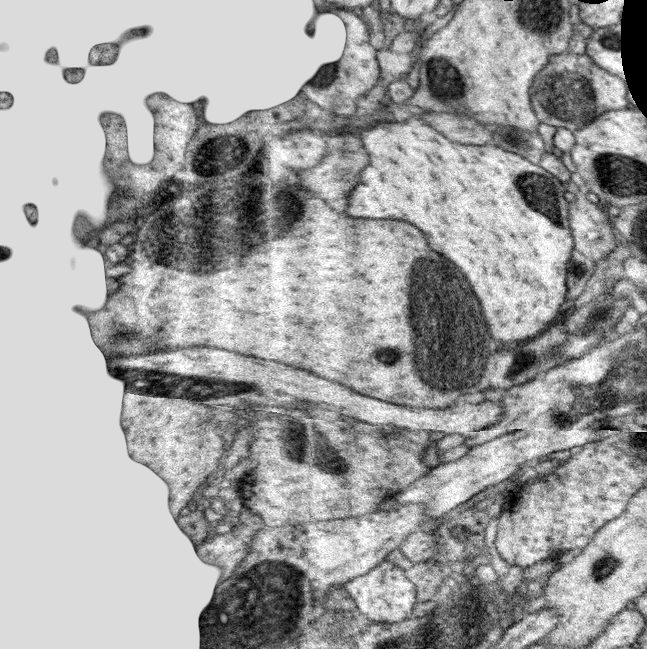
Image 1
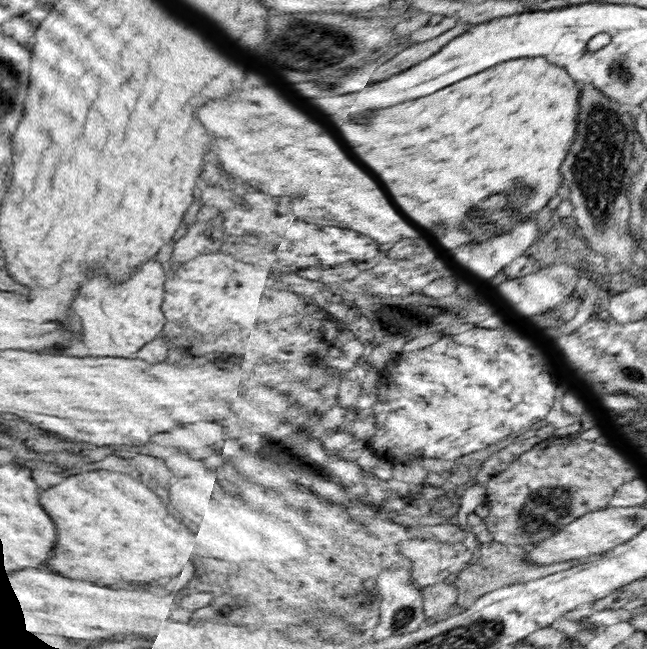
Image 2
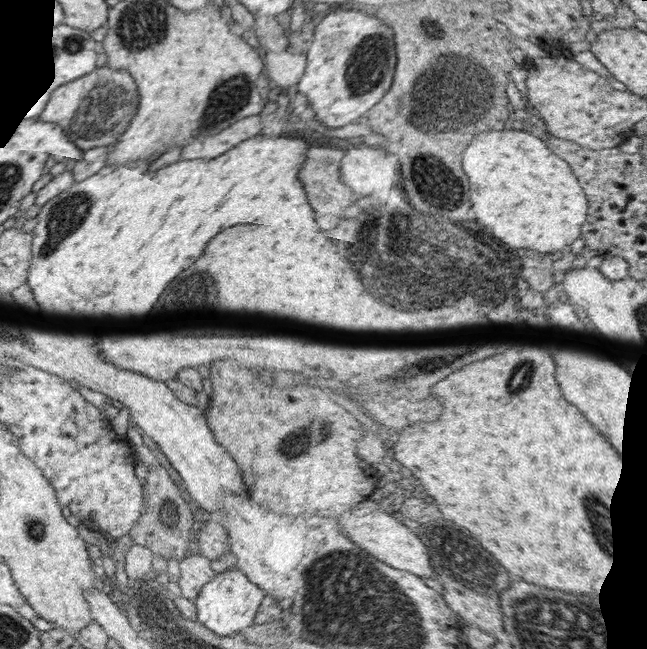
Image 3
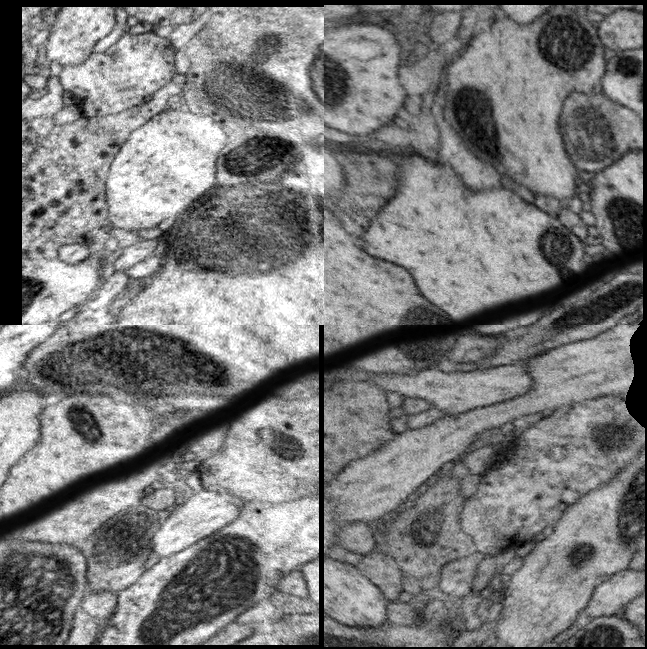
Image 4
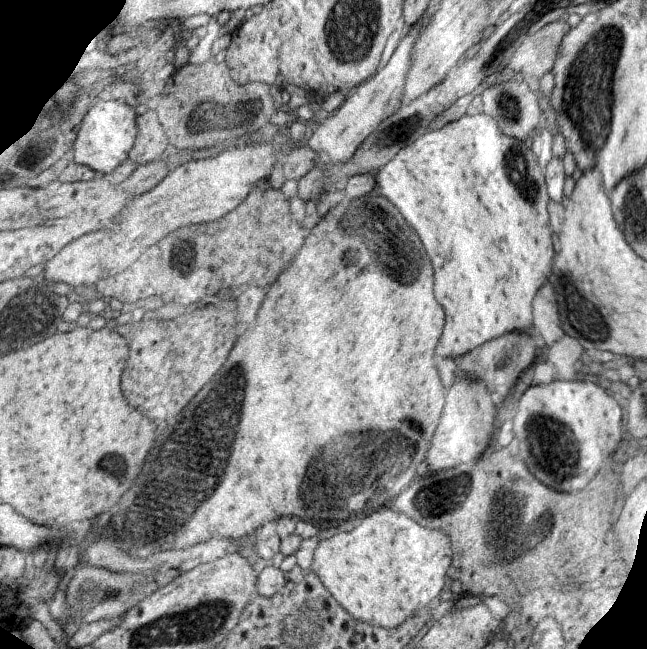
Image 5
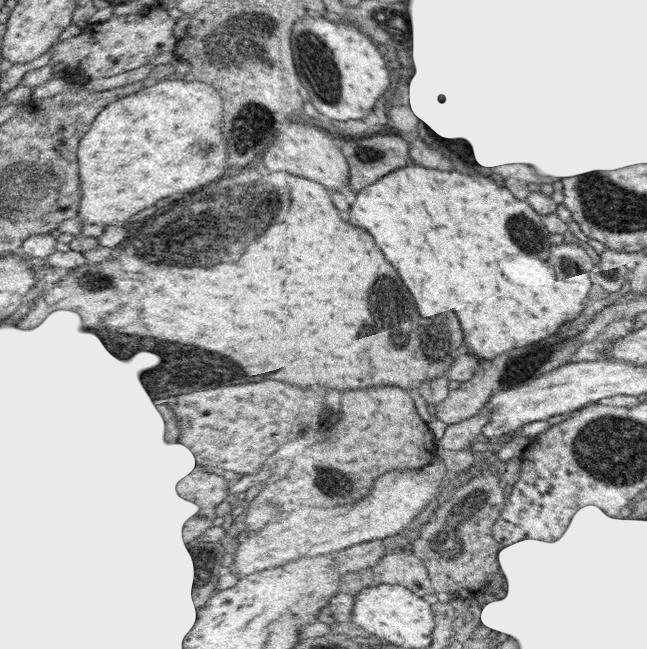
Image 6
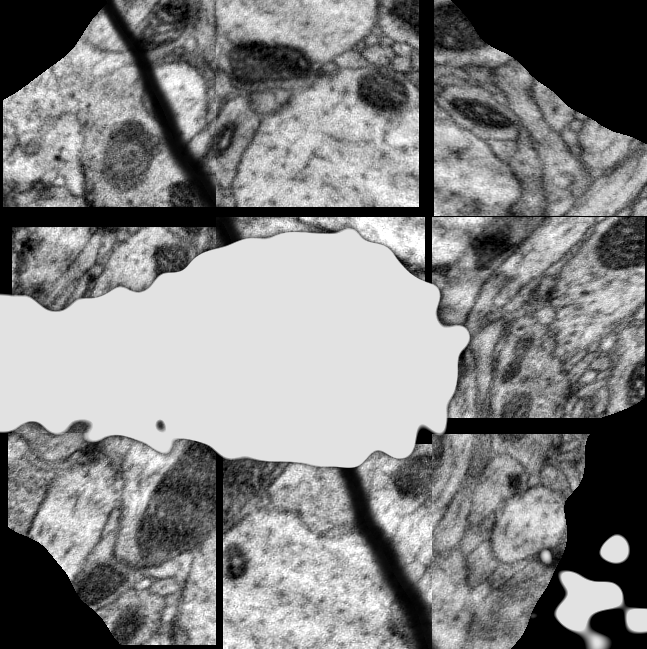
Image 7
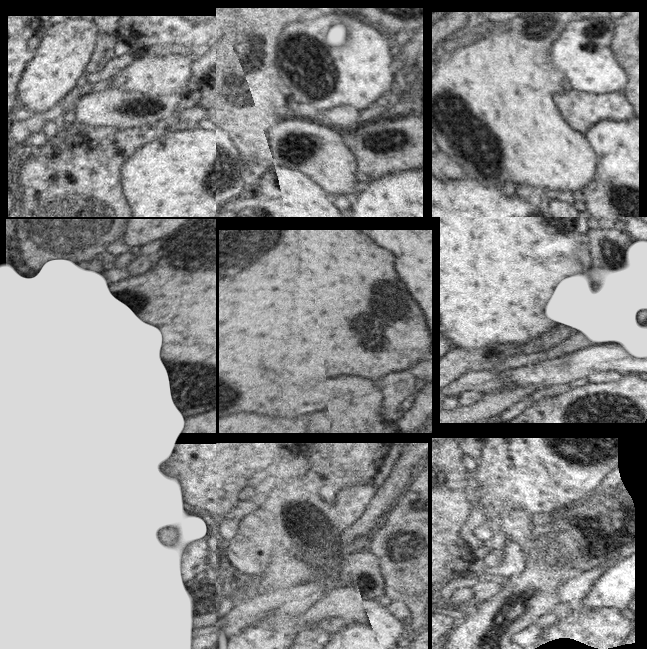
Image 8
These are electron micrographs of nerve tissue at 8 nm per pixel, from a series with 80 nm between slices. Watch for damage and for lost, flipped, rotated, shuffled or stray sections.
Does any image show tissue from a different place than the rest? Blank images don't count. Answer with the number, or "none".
2

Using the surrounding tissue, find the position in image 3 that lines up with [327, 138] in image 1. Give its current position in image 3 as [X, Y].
[343, 150]

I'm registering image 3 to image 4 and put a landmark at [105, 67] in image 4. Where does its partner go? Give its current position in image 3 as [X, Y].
[600, 100]

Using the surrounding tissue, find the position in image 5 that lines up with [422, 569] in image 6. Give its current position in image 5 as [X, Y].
[160, 130]

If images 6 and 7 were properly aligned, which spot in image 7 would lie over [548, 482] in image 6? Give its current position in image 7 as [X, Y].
[590, 296]

